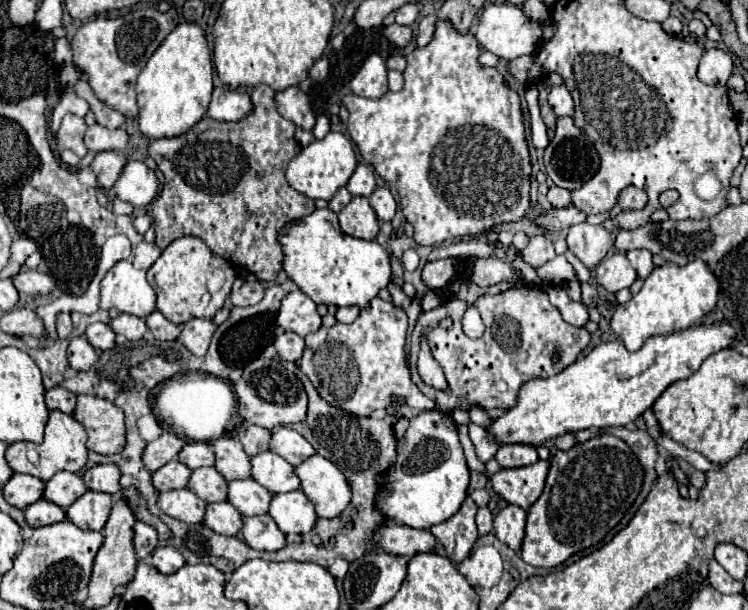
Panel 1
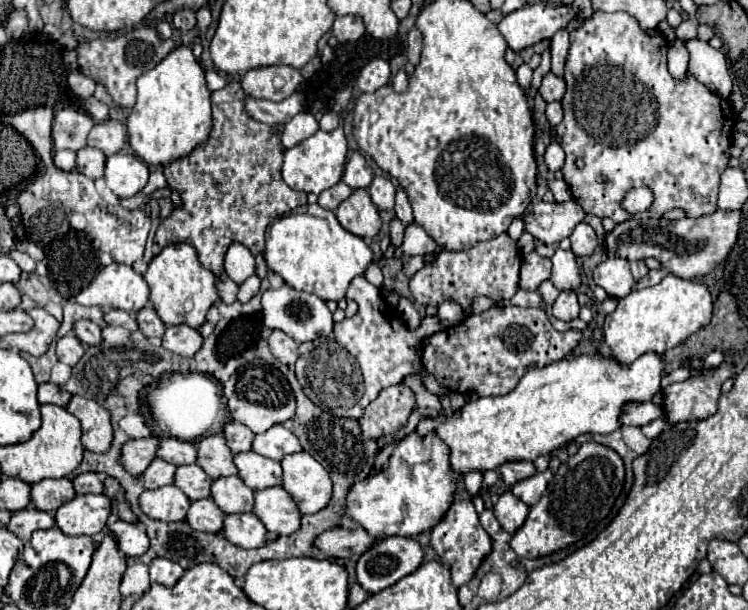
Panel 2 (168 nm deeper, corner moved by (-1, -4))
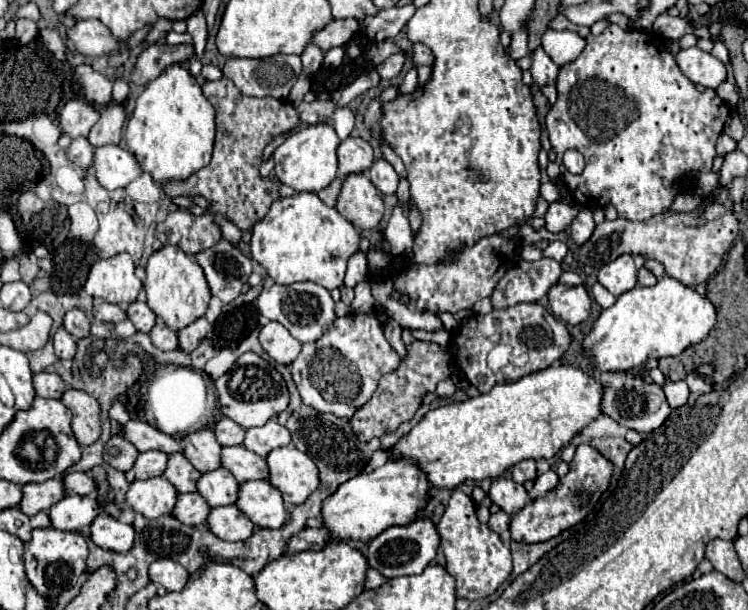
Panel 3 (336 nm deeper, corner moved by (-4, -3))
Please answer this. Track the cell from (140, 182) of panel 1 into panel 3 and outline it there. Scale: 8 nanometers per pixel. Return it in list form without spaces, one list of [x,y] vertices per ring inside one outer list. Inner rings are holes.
[[[103,145],[95,149],[93,161],[95,175],[101,187],[113,191],[127,187],[133,179],[141,177],[141,165],[137,163],[135,155],[119,145]]]

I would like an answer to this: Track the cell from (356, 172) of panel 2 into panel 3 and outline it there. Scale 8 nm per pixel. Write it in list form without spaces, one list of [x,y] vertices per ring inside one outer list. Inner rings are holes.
[[[347,137],[337,149],[339,175],[347,177],[353,173],[367,173],[373,165],[373,149],[361,137]]]

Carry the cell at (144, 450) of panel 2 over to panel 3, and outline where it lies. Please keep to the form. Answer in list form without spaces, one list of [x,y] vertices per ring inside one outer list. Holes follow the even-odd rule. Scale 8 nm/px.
[[[113,435],[107,441],[105,451],[103,451],[103,459],[119,471],[129,471],[135,463],[137,455],[139,455],[137,447],[133,447],[133,443],[129,443],[123,435]]]

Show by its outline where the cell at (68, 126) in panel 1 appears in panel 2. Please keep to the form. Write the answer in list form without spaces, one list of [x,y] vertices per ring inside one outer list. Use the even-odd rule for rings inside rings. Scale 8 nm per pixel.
[[[62,108],[56,112],[54,118],[54,128],[52,128],[52,138],[56,150],[78,150],[86,146],[88,132],[92,130],[94,122],[90,114],[86,114],[80,108]]]

